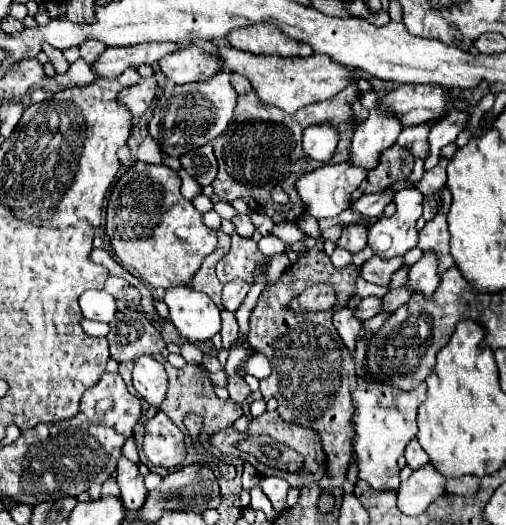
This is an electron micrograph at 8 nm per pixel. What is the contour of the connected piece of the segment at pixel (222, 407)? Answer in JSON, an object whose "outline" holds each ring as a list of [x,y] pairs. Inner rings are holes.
{"outline":[[[158,354],[158,360],[164,362],[166,372],[168,372],[168,378],[170,378],[170,388],[168,388],[166,400],[162,404],[162,412],[170,420],[178,422],[178,426],[184,426],[182,420],[184,420],[186,414],[198,414],[198,416],[202,416],[202,420],[204,420],[204,432],[208,432],[208,434],[220,432],[220,430],[224,430],[224,428],[228,428],[228,426],[234,424],[234,420],[240,416],[238,404],[232,404],[228,400],[218,400],[216,398],[214,384],[204,376],[202,366],[190,366],[190,364],[186,364],[184,368],[174,368],[160,354]],[[236,408],[238,408],[238,412],[236,412]]]}

